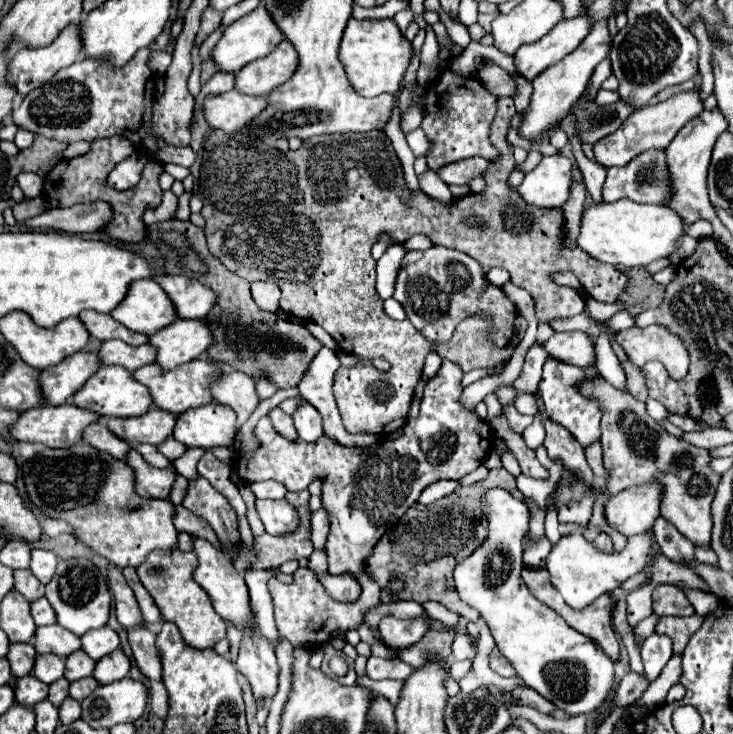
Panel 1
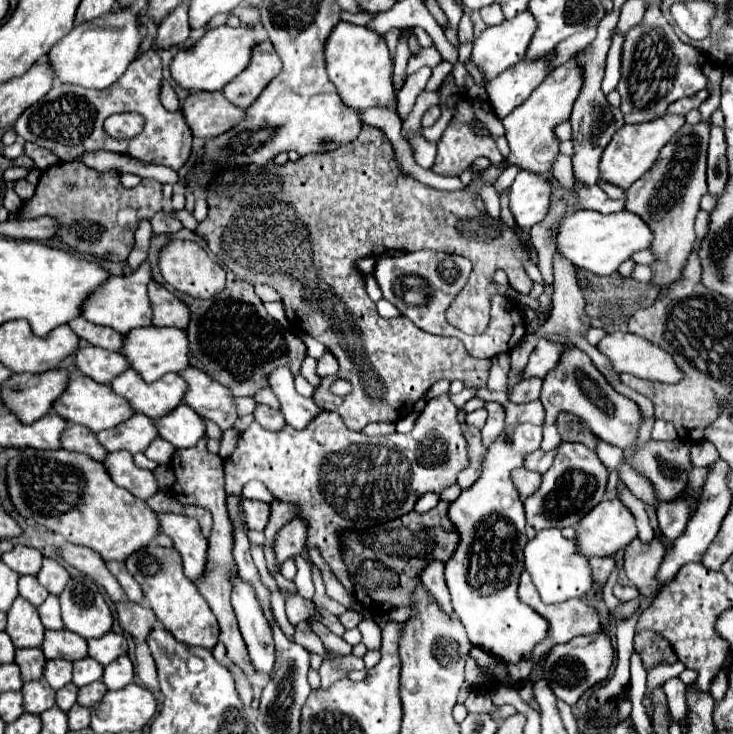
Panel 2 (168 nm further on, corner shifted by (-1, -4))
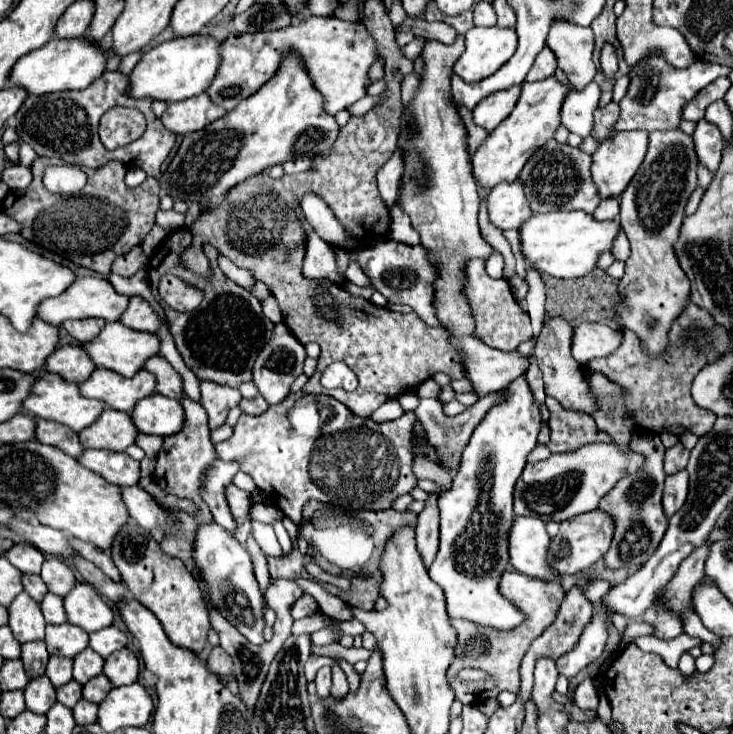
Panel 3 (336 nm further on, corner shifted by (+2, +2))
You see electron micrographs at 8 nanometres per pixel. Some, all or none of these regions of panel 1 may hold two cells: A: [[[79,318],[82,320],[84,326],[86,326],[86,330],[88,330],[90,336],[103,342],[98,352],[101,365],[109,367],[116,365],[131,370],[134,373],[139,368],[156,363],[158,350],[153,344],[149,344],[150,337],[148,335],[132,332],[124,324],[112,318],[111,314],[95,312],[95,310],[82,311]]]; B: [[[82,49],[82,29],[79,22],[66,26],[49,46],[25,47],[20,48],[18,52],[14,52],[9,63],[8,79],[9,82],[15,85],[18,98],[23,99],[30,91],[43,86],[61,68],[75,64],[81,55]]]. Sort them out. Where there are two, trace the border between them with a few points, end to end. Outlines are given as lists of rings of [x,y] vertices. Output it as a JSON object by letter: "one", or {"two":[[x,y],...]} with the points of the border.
{"A":{"two":[[103,342],[108,339],[118,338],[132,345],[148,343]]},"B":"one"}

